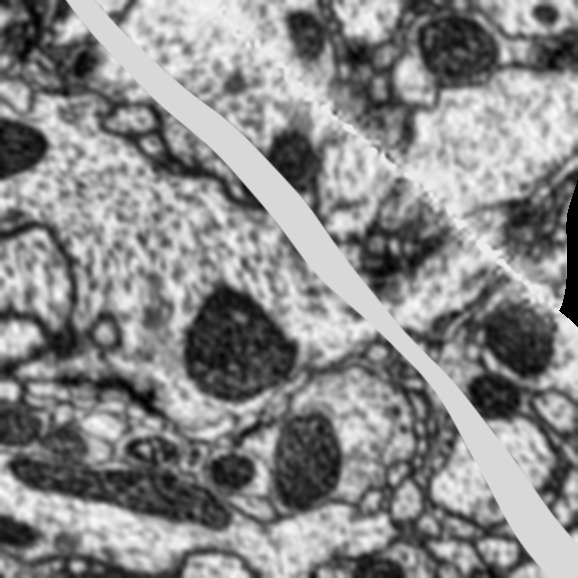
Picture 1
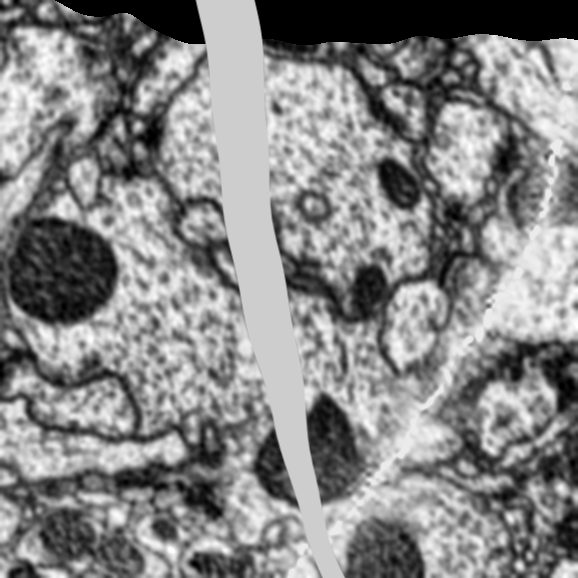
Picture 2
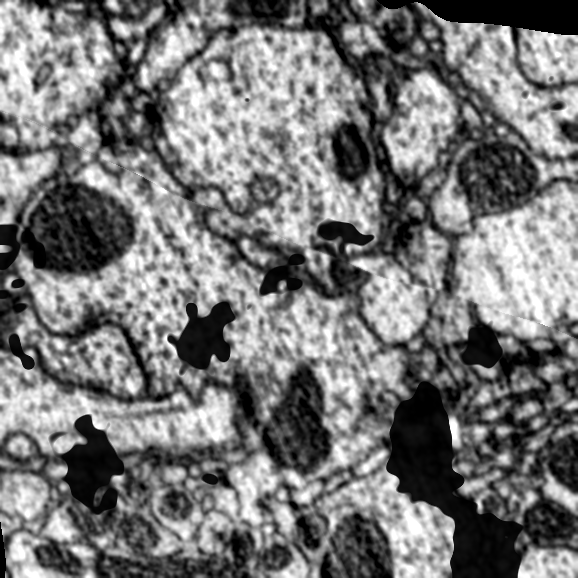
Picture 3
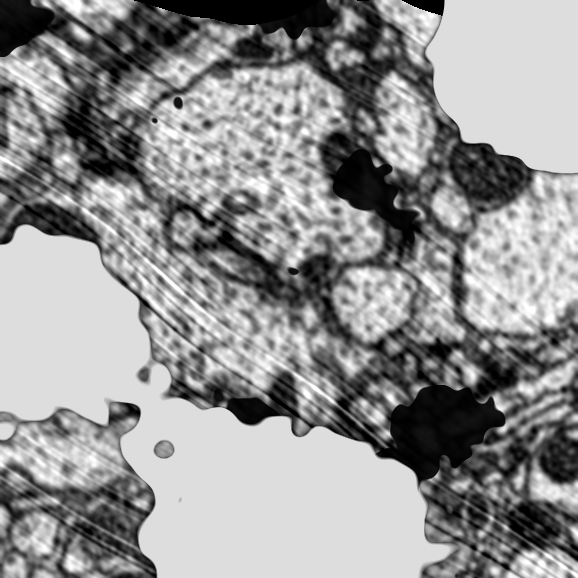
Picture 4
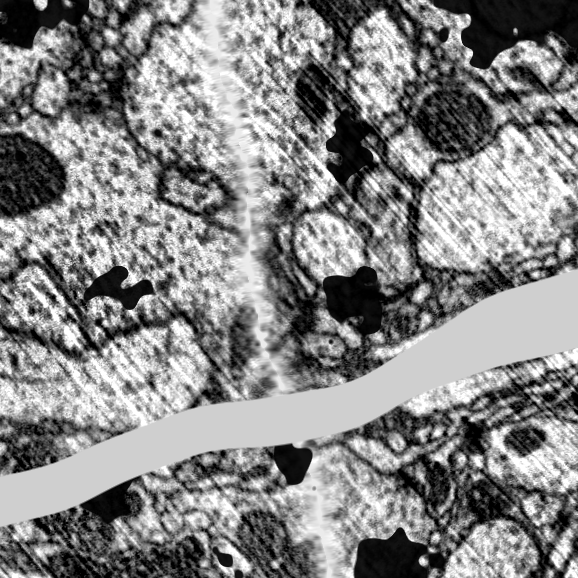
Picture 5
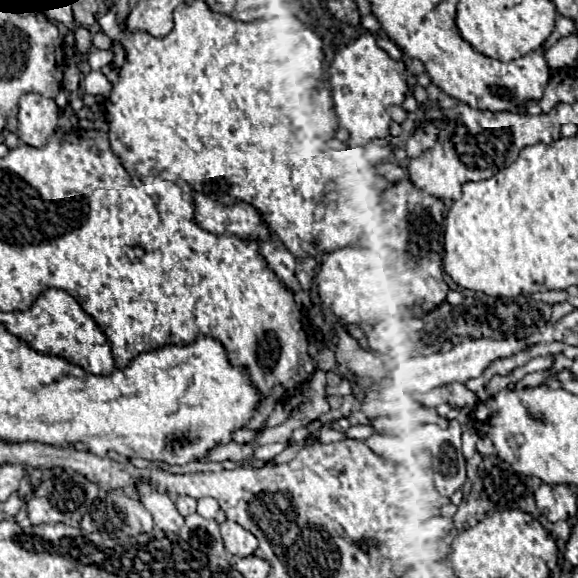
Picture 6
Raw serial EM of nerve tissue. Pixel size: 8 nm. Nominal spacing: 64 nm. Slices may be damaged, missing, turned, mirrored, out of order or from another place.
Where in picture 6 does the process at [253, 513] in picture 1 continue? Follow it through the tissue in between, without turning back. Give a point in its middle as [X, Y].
[255, 569]

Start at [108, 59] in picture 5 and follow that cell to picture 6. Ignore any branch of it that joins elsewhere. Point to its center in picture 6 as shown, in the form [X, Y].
[97, 84]

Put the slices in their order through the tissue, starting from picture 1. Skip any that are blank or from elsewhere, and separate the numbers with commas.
1, 2, 3, 4, 5, 6

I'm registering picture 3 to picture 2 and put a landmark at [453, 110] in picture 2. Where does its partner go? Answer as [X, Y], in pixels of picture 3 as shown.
[420, 83]

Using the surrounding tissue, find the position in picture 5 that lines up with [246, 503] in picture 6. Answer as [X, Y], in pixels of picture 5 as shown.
[235, 521]

